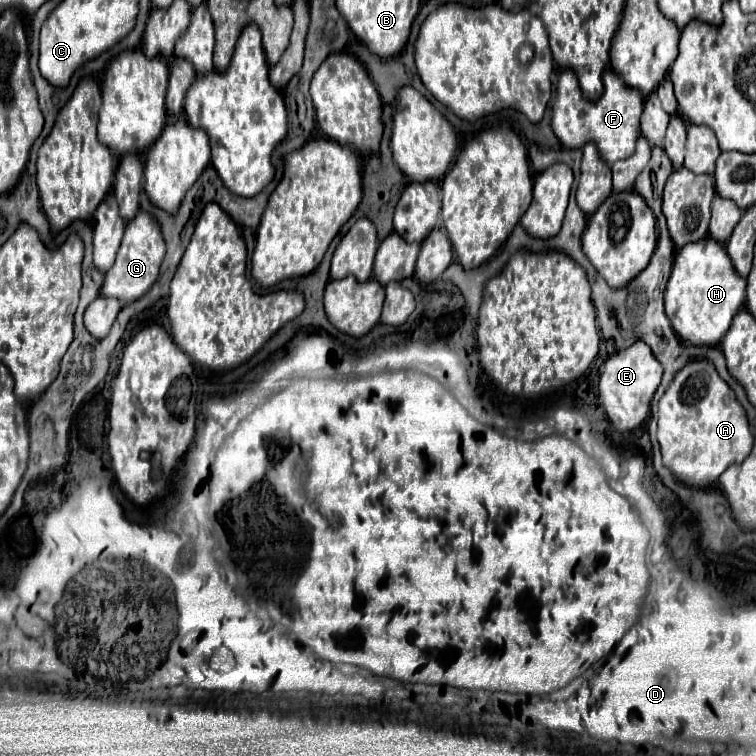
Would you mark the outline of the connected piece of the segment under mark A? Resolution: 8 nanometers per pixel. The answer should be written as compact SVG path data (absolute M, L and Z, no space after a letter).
M691 360L671 380L659 400L657 440L663 464L677 480L689 486L711 486L727 466L743 460L753 446L747 412L731 386L709 360Z

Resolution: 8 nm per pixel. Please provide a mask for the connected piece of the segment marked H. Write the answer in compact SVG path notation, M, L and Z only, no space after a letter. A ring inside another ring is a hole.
M713 236L689 242L675 250L673 270L665 290L665 312L681 340L687 344L719 344L733 316L745 304L745 278L735 272L731 258Z

